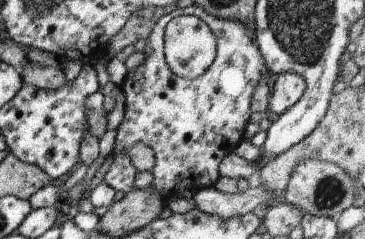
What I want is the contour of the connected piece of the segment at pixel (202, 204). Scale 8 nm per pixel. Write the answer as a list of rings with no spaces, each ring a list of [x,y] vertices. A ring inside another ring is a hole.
[[[258,186],[258,188],[247,189],[245,192],[237,194],[224,194],[213,187],[200,189],[194,192],[194,208],[208,214],[208,216],[218,216],[218,218],[234,218],[234,216],[245,216],[253,213],[254,209],[272,198],[272,194]]]

